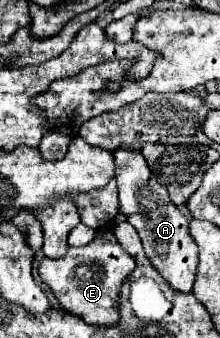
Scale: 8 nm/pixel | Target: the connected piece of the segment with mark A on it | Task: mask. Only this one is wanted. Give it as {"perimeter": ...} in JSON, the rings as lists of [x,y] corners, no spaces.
{"perimeter":[[[118,148],[114,152],[114,160],[120,212],[124,212],[128,222],[138,230],[146,256],[150,258],[154,268],[164,276],[164,280],[180,292],[190,292],[198,266],[198,244],[190,236],[188,218],[170,202],[168,190],[160,186],[158,180],[152,176],[150,168],[146,168],[148,164],[140,152]]]}

